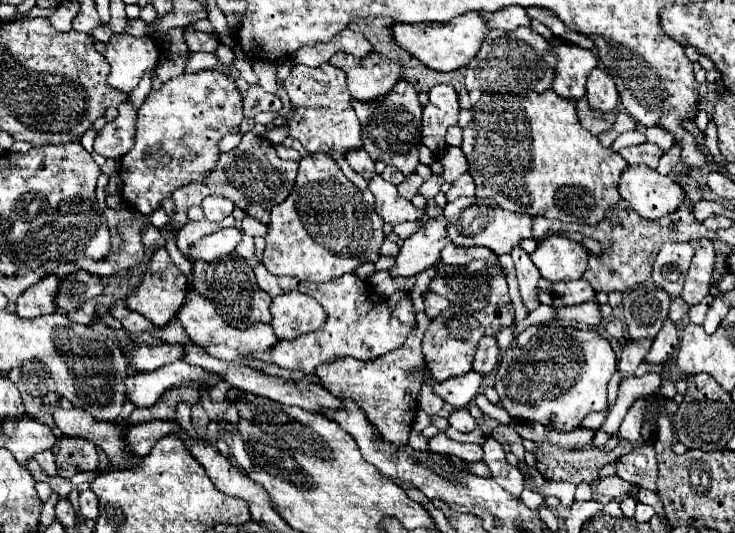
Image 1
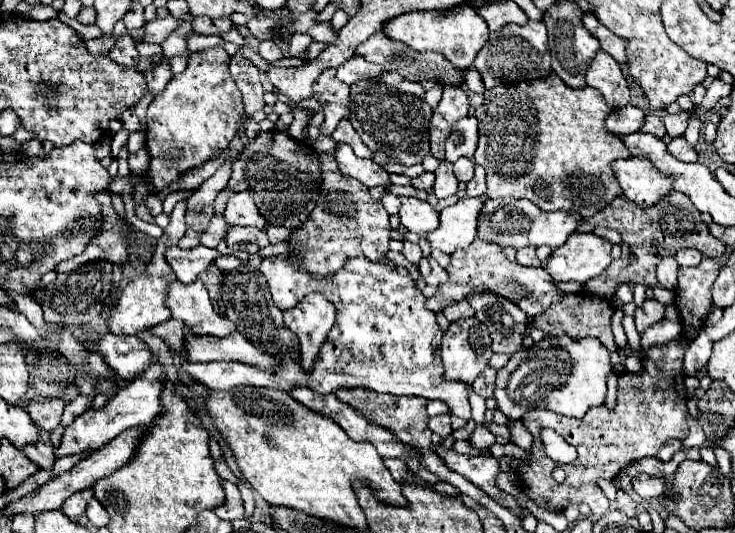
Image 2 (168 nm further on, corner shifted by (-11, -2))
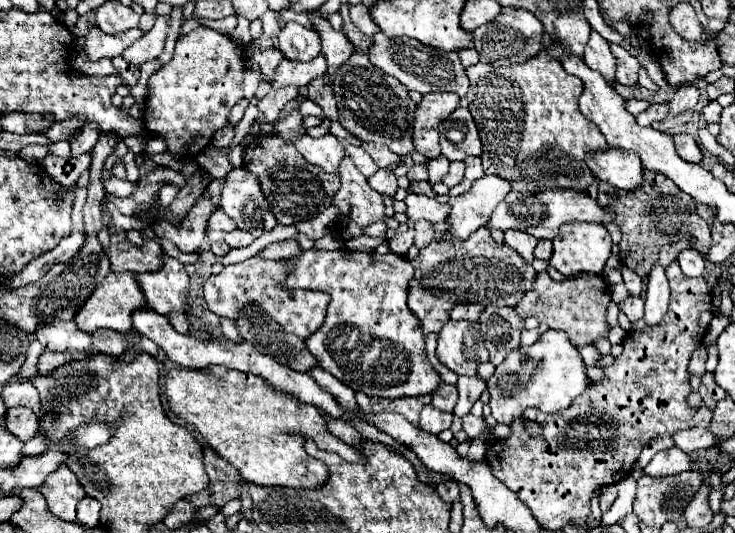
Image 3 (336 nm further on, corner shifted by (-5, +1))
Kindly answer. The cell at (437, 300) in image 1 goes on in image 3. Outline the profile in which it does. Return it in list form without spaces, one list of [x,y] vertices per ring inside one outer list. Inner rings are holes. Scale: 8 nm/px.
[[[458,304],[452,308],[450,316],[452,320],[470,320],[470,322],[478,322],[480,314],[484,312],[482,304]]]

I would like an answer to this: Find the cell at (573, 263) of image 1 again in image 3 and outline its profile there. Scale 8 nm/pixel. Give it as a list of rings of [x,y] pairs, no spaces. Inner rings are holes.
[[[590,222],[562,224],[562,228],[558,230],[558,236],[552,242],[554,242],[554,254],[550,258],[550,266],[554,266],[564,276],[572,276],[576,272],[600,274],[612,254],[612,240],[604,224],[590,224]]]

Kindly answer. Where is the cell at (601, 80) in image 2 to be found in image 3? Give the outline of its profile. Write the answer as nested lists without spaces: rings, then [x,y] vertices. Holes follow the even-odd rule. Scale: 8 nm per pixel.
[[[590,32],[590,40],[584,48],[584,62],[592,68],[598,70],[610,84],[614,84],[614,72],[616,72],[616,58],[610,52],[610,44],[596,32]]]

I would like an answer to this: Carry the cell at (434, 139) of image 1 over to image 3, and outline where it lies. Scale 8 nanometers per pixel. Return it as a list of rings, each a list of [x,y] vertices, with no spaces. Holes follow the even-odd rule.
[[[430,92],[422,96],[422,102],[416,108],[414,116],[414,150],[424,154],[428,160],[440,156],[438,144],[438,126],[458,108],[458,94],[450,92]]]

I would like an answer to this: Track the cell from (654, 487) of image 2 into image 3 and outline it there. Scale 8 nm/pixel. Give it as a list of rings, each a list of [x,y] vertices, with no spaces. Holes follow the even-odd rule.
[[[678,446],[658,452],[652,462],[644,468],[644,474],[648,476],[670,476],[670,474],[678,474],[684,470],[690,470],[692,466],[692,456],[682,452]]]

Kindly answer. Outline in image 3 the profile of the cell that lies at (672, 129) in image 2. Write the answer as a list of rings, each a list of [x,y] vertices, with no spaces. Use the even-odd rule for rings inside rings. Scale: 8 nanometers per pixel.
[[[686,84],[686,86],[680,86],[676,90],[676,94],[672,96],[670,100],[670,114],[680,114],[684,110],[690,110],[696,106],[698,102],[698,86],[696,84]]]

